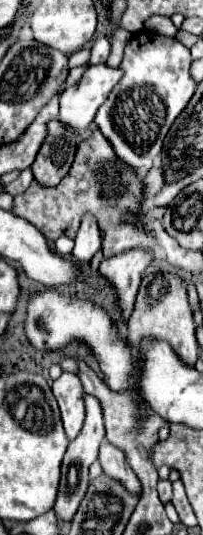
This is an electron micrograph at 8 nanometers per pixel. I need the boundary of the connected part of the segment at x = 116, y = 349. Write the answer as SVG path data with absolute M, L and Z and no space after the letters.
M43 291L35 293L29 301L27 319L25 319L25 333L27 339L33 343L35 349L61 349L71 339L85 341L93 355L101 363L101 371L107 377L107 385L113 391L127 391L129 389L129 375L133 373L133 355L127 341L123 341L117 333L117 329L111 325L109 315L93 305L87 299L77 297L65 297L57 291Z

